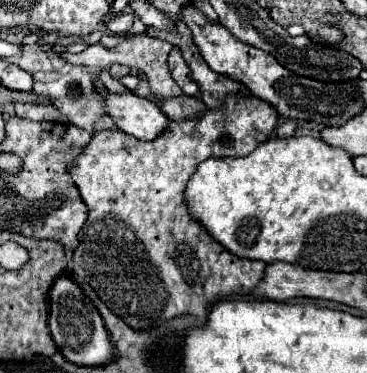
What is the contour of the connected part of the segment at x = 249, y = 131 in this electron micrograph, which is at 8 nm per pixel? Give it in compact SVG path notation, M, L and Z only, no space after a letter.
M229 97L227 99L227 109L215 109L215 111L207 111L203 117L195 117L191 121L181 121L181 123L171 123L169 129L157 139L157 141L139 141L135 137L129 137L129 135L123 135L121 131L99 131L93 135L91 143L85 147L85 151L73 161L73 165L69 167L69 173L71 173L71 179L75 181L83 201L87 203L89 207L89 217L79 233L79 245L73 253L73 273L77 277L81 277L83 281L87 281L95 293L99 295L99 299L119 317L123 319L131 329L137 329L137 331L143 331L143 329L151 329L151 327L157 327L157 325L163 325L179 315L195 315L195 317L205 317L211 307L217 303L215 299L219 297L229 297L229 295L249 295L263 279L263 273L265 273L265 265L263 261L249 261L249 259L235 259L229 251L225 251L197 221L193 221L193 217L187 213L187 207L183 203L183 191L185 191L185 185L187 181L191 179L191 175L197 171L197 165L209 157L243 157L243 155L249 155L253 153L253 149L257 149L259 143L263 143L269 133L275 131L277 127L277 111L269 105L265 105L265 101L257 99L257 97Z

